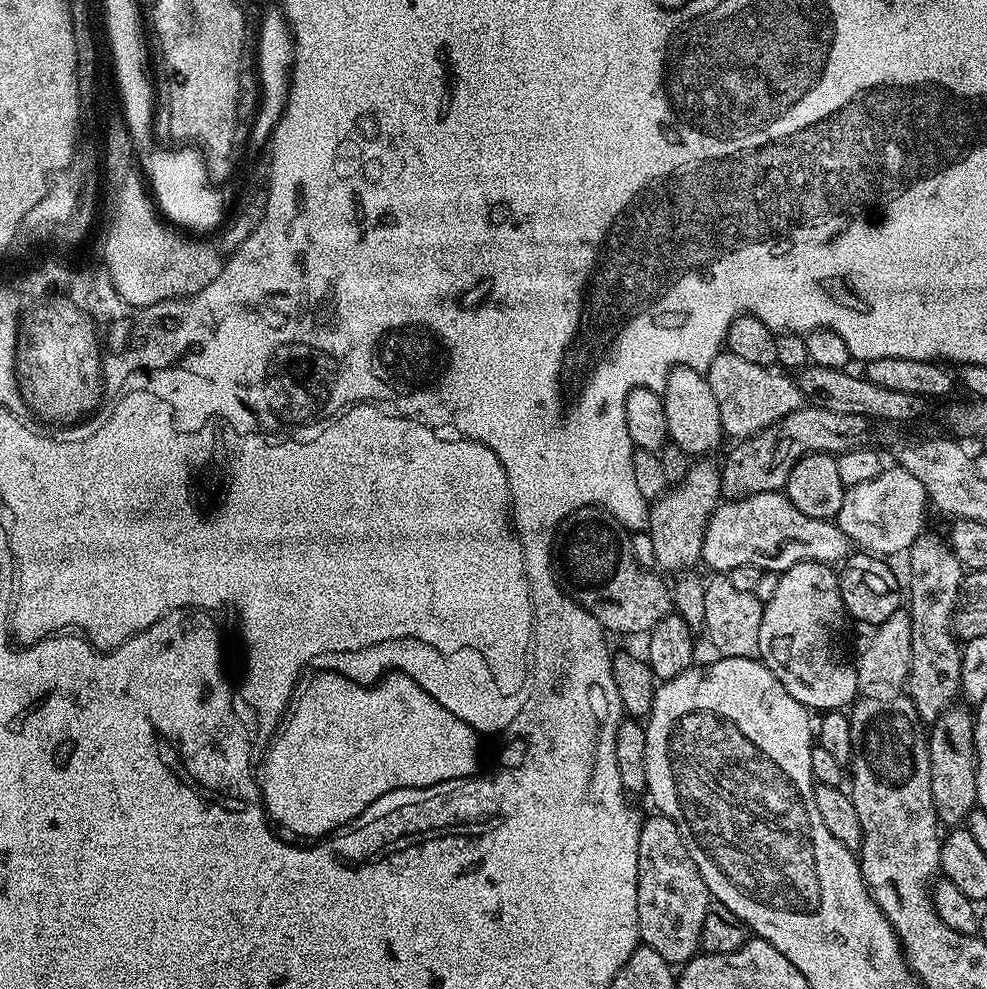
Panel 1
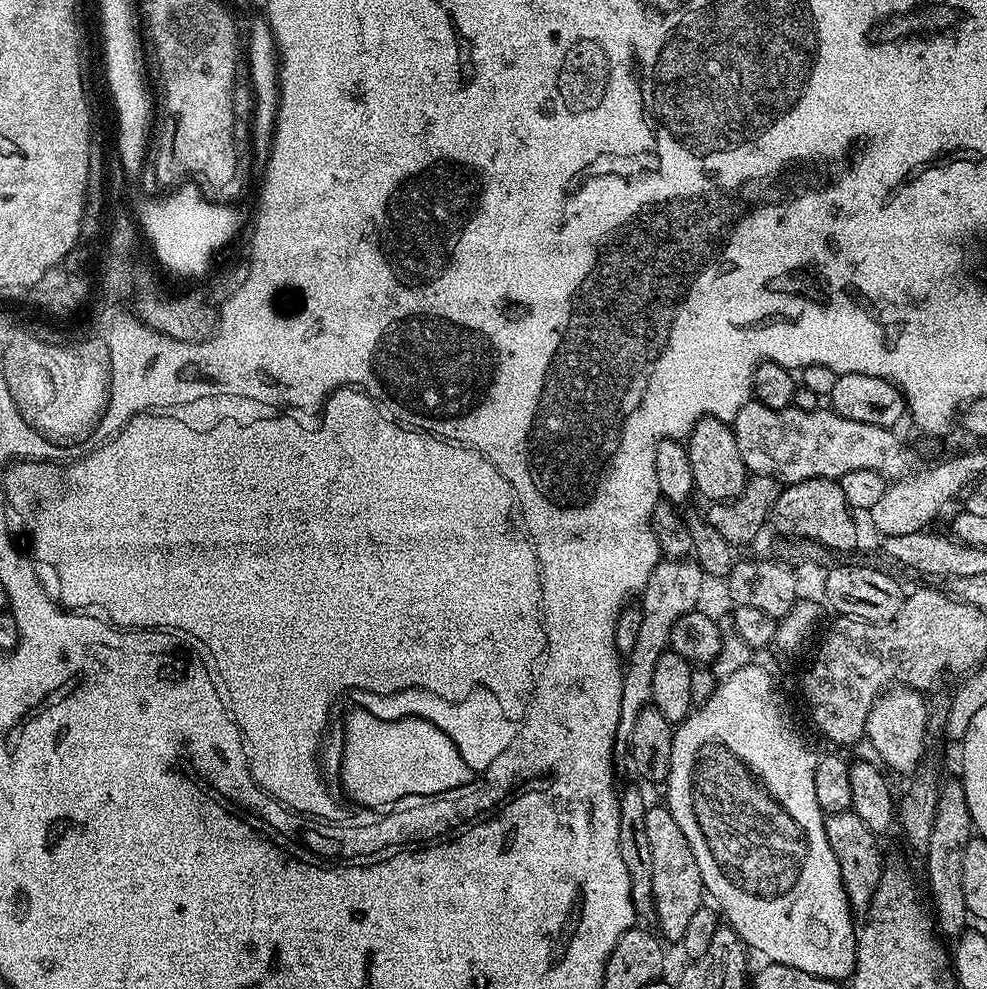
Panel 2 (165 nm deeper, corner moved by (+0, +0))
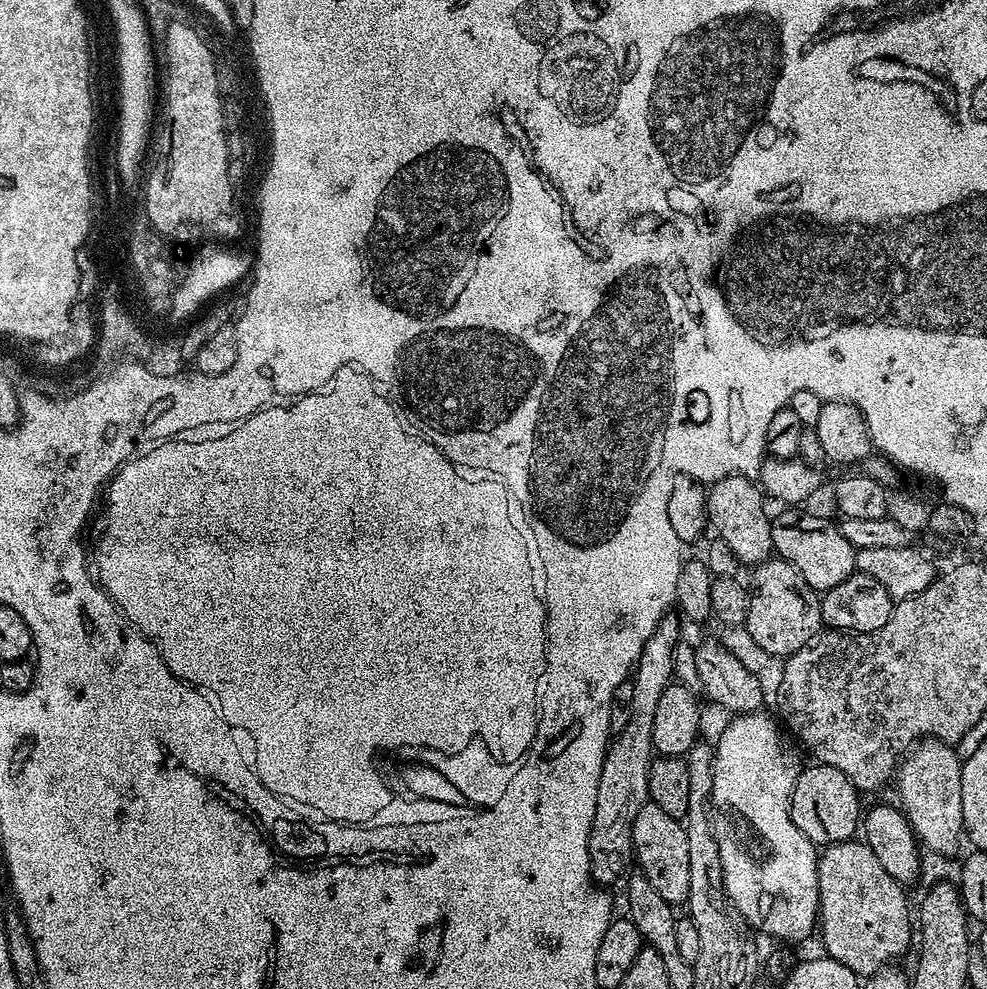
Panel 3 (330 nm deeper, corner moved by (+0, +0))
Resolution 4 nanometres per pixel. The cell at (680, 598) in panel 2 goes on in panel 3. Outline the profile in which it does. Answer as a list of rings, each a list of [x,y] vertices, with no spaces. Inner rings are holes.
[[[672,614],[665,616],[664,621],[657,626],[654,634],[646,642],[646,646],[640,655],[640,661],[636,664],[634,675],[630,680],[634,688],[630,722],[627,723],[626,728],[621,733],[614,736],[614,739],[609,743],[608,751],[604,754],[604,765],[598,778],[598,806],[595,807],[594,822],[591,824],[590,839],[587,842],[587,850],[590,854],[591,862],[591,879],[600,886],[614,883],[621,875],[622,878],[625,875],[624,870],[628,864],[631,865],[634,856],[632,851],[634,818],[637,817],[638,810],[642,810],[642,806],[649,803],[650,800],[648,779],[650,778],[650,768],[654,759],[654,749],[652,746],[654,709],[658,706],[658,698],[662,698],[662,690],[666,690],[666,686],[673,683],[676,649],[681,643],[681,621],[679,619],[676,621],[674,616]]]

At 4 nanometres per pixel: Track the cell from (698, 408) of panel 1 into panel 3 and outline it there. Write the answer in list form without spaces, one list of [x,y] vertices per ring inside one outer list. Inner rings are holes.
[[[727,476],[716,481],[715,484],[708,488],[708,522],[714,529],[715,535],[719,539],[726,542],[726,546],[730,546],[730,550],[740,560],[741,565],[757,566],[763,563],[773,555],[772,546],[772,520],[770,512],[764,509],[765,493],[762,491],[761,485],[755,479],[747,476]]]

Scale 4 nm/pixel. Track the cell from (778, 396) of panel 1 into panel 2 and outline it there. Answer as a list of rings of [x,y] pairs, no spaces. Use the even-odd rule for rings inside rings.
[[[753,398],[738,410],[730,427],[736,435],[738,454],[742,454],[745,469],[758,476],[772,476],[784,486],[806,482],[810,478],[839,481],[840,476],[850,474],[850,470],[874,470],[882,474],[885,480],[895,482],[913,475],[918,468],[915,454],[895,436],[897,433],[893,429],[870,426],[866,422],[854,422],[850,418],[842,418],[837,412],[824,406],[819,406],[812,412],[793,406],[778,410],[771,409]]]

